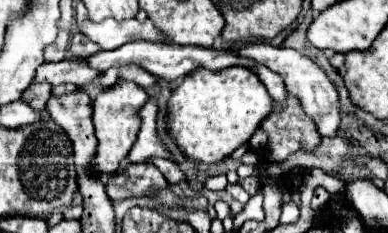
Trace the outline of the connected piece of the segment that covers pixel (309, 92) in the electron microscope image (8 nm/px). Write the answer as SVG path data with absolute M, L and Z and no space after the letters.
M252 41L252 43L244 43L242 47L234 47L234 51L238 51L242 57L252 57L256 59L260 65L266 65L268 69L276 71L278 75L282 75L286 89L290 95L294 95L302 109L306 111L306 115L316 123L318 133L322 137L334 137L338 135L338 125L340 125L340 113L338 113L338 93L334 89L334 85L330 83L330 79L326 77L326 73L306 55L300 55L294 49L284 49L284 47L272 47L270 43L264 41Z

